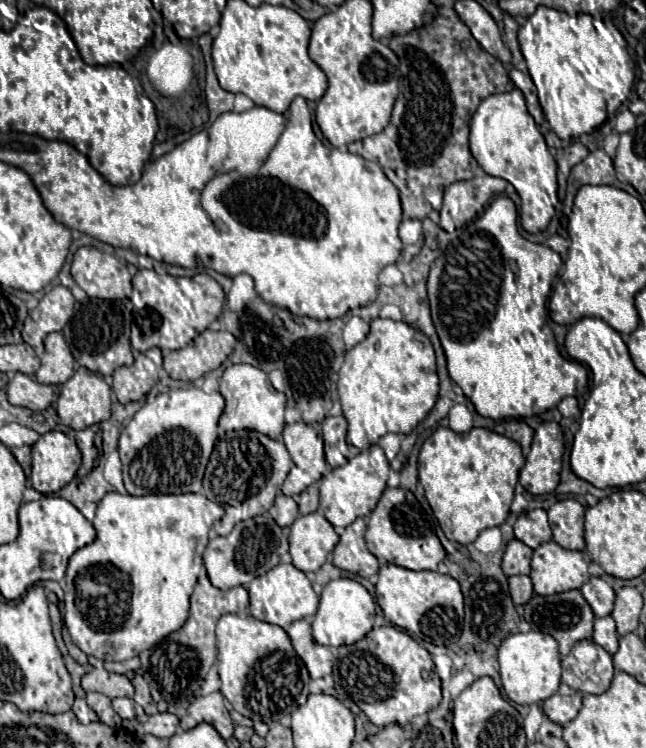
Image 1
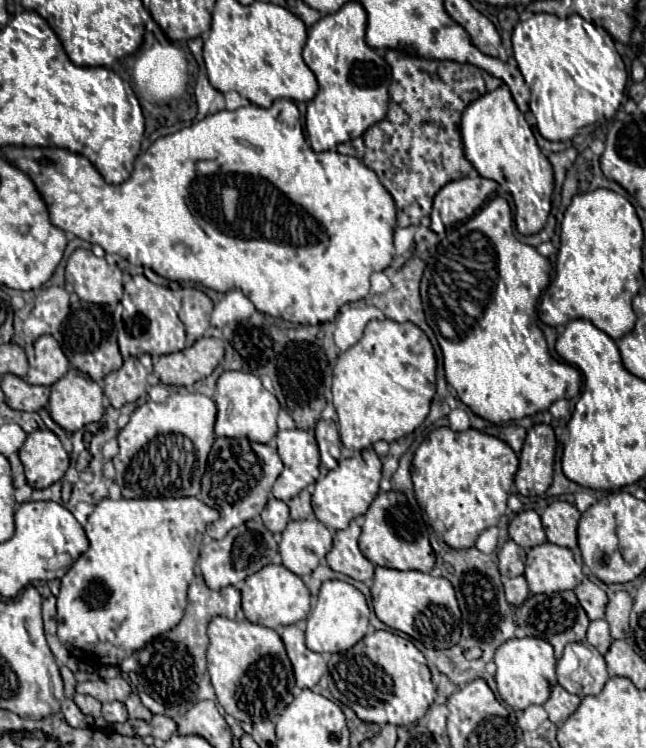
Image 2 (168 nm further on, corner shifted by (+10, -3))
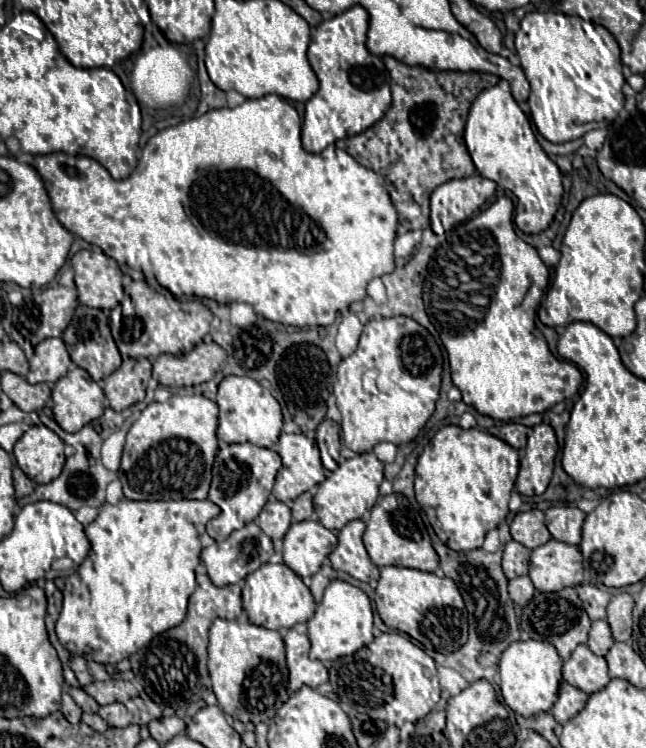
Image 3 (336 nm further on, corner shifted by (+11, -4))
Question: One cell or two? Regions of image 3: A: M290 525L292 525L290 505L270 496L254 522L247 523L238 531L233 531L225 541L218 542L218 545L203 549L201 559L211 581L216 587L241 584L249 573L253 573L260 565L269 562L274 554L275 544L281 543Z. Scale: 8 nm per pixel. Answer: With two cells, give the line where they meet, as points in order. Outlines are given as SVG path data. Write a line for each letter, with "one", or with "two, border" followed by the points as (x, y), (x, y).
A: two, border (255, 521), (265, 533), (276, 543)

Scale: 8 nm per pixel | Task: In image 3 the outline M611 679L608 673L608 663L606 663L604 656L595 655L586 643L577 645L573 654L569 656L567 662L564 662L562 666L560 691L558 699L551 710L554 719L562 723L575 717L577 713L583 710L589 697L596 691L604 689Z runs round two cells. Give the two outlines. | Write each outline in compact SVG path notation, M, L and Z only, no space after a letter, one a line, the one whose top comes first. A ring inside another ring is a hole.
M586 643L577 645L562 666L562 680L589 696L604 689L611 679L604 656L595 655Z
M562 680L558 699L551 710L554 719L559 723L572 719L583 710L589 697L589 694L578 687L573 687L567 681Z

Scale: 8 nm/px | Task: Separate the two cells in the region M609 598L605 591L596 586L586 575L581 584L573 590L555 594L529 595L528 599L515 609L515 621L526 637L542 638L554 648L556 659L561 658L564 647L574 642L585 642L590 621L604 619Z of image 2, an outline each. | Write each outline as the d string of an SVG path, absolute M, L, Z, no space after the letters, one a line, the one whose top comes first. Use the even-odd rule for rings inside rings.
M587 575L581 584L573 588L573 592L578 598L578 603L582 606L583 611L586 611L590 621L604 619L609 598L604 590L588 579Z
M573 590L556 592L555 594L529 595L528 599L515 609L515 621L526 637L542 638L554 648L556 659L561 658L564 647L574 642L585 642L590 620L586 611L578 603Z

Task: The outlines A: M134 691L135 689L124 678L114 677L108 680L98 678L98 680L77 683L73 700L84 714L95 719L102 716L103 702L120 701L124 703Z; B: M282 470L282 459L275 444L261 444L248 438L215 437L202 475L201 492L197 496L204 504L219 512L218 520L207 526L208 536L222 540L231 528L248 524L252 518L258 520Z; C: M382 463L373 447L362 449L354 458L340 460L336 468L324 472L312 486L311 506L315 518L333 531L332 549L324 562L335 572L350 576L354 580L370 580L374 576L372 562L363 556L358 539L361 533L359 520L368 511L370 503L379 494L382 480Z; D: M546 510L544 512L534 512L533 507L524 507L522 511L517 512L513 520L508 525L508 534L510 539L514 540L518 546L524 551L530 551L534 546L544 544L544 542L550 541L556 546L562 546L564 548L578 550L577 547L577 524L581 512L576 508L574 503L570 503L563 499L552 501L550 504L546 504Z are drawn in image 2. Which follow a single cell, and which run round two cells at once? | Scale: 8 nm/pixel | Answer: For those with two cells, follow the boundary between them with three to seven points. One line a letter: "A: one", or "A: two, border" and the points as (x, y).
A: two, border (75, 693), (86, 693), (95, 697), (101, 703)
B: one
C: two, border (358, 520), (354, 518), (348, 525), (334, 532)
D: two, border (540, 512), (540, 523), (547, 540)

